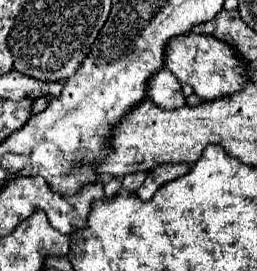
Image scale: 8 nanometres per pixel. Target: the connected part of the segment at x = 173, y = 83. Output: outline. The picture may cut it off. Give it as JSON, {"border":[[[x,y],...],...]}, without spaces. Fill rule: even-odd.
{"border":[[[163,67],[149,81],[149,99],[161,109],[175,109],[175,107],[185,105],[185,95],[181,91],[181,83],[167,67]]]}

